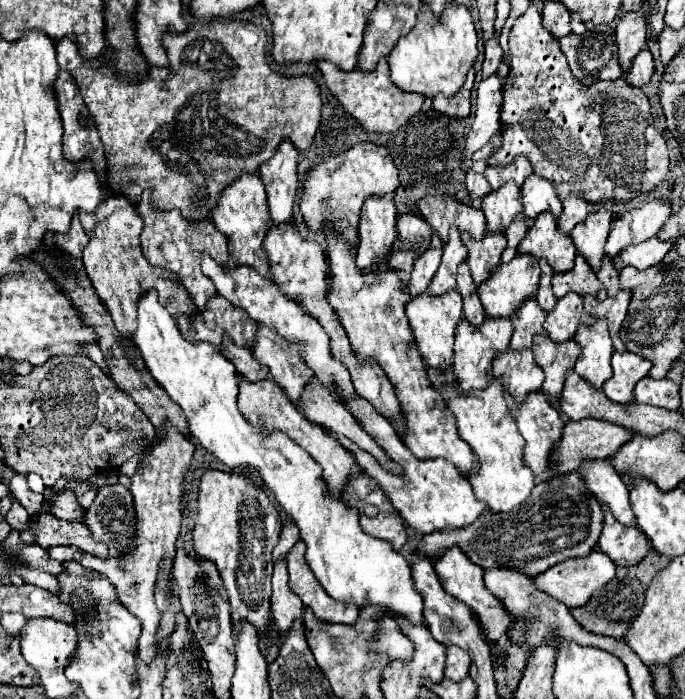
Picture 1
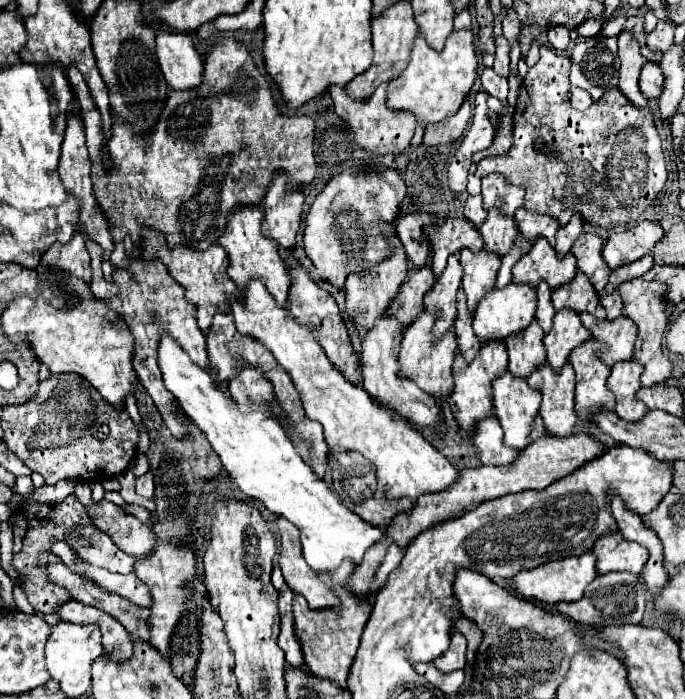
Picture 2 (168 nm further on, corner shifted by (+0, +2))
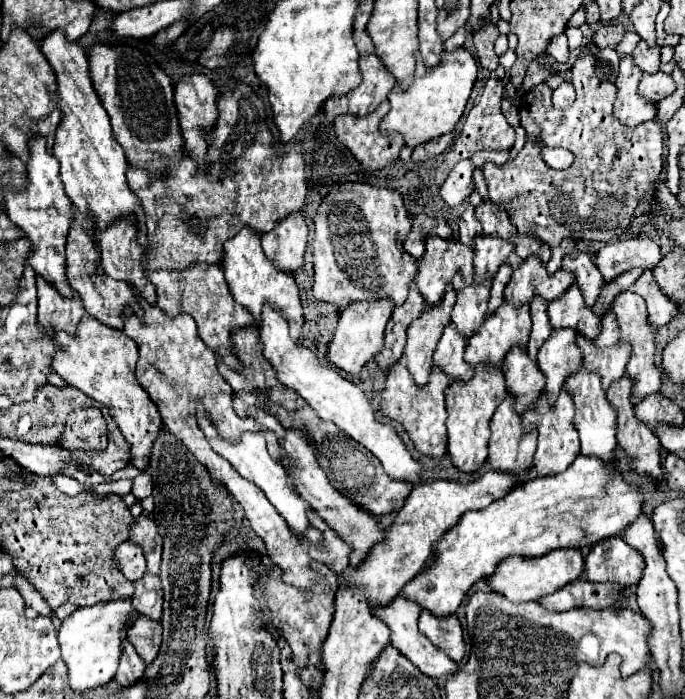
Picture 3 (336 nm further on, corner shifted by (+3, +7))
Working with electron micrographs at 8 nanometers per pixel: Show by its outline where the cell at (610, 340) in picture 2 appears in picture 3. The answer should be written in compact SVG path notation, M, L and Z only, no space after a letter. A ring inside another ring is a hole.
M577 337L577 343L583 351L583 365L589 371L601 375L603 389L607 389L613 381L625 375L625 365L629 361L631 345L629 343L615 343L611 347L597 347L595 341L587 341L587 337Z

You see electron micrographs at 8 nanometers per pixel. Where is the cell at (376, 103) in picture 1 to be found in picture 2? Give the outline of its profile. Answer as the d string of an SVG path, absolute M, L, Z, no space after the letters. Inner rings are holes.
M386 84L378 86L378 90L368 98L366 102L354 102L352 98L346 96L342 86L330 86L330 96L334 100L334 110L336 114L350 126L354 132L354 140L360 148L386 156L386 154L400 154L406 152L410 146L410 140L414 136L414 116L412 114L394 114L386 106Z

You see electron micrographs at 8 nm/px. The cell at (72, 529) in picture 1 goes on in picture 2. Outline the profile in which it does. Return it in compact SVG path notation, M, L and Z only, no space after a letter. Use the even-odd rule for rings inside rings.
M76 526L76 536L66 538L66 542L78 552L78 556L92 566L106 568L114 574L130 574L134 572L136 558L130 558L126 552L122 552L104 532L100 532L94 526Z

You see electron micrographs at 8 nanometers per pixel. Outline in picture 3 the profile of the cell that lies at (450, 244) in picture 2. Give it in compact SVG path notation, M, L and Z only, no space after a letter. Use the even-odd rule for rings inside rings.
M427 237L427 251L419 259L419 271L415 275L415 283L425 297L425 305L429 307L441 301L447 283L457 271L467 283L473 281L473 259L475 249L471 245L463 245L457 239Z

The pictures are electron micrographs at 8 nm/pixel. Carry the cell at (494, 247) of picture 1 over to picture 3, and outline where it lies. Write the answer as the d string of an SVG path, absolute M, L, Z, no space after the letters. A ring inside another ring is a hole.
M453 277L453 289L457 293L457 303L453 307L451 321L457 325L461 335L471 337L473 331L481 325L483 317L487 315L487 301L489 301L489 281L465 285L463 277Z

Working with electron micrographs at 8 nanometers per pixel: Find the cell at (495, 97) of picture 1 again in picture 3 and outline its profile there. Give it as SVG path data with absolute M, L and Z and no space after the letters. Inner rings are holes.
M468 159L461 160L453 167L449 177L441 185L441 197L447 205L451 205L451 207L459 205L469 197L469 193L473 191L473 179L471 179L473 169L475 167Z

